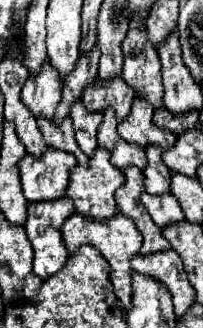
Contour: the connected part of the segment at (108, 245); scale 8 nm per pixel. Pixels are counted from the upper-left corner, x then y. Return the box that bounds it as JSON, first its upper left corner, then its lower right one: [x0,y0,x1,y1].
[61,214,143,312]

